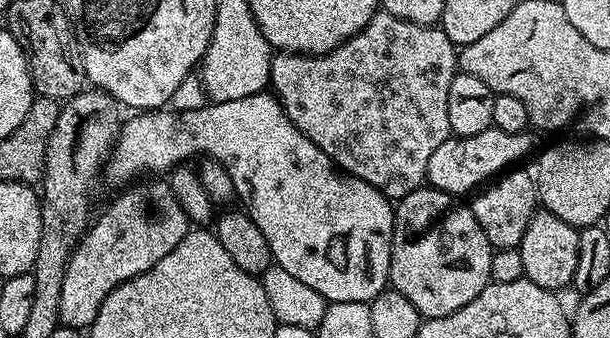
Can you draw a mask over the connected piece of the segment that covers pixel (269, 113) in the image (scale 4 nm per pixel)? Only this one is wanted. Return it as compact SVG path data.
M272 92L256 93L230 101L214 101L206 103L202 109L195 111L183 111L182 113L176 111L141 111L130 117L133 118L130 121L128 118L122 124L121 131L117 135L117 143L113 146L113 153L105 162L103 177L106 182L109 180L111 184L117 185L116 187L125 187L146 175L165 175L176 169L178 165L188 162L190 160L188 157L198 156L197 158L202 157L210 161L218 161L223 163L223 167L227 167L227 171L231 174L240 204L247 210L249 218L255 223L255 227L259 227L259 231L263 231L263 239L267 239L267 243L271 247L273 264L283 267L283 271L287 271L295 279L300 279L305 286L319 291L319 295L323 295L326 302L329 303L334 301L339 303L364 301L368 303L374 301L389 285L389 264L391 263L391 247L393 246L393 215L395 212L390 198L384 197L378 189L371 187L363 179L351 177L348 173L338 169L322 149L315 147L315 143L311 143L311 139L307 139L303 135L303 131L299 131L299 127L295 127L295 123L291 123L287 111L281 106L281 101Z

